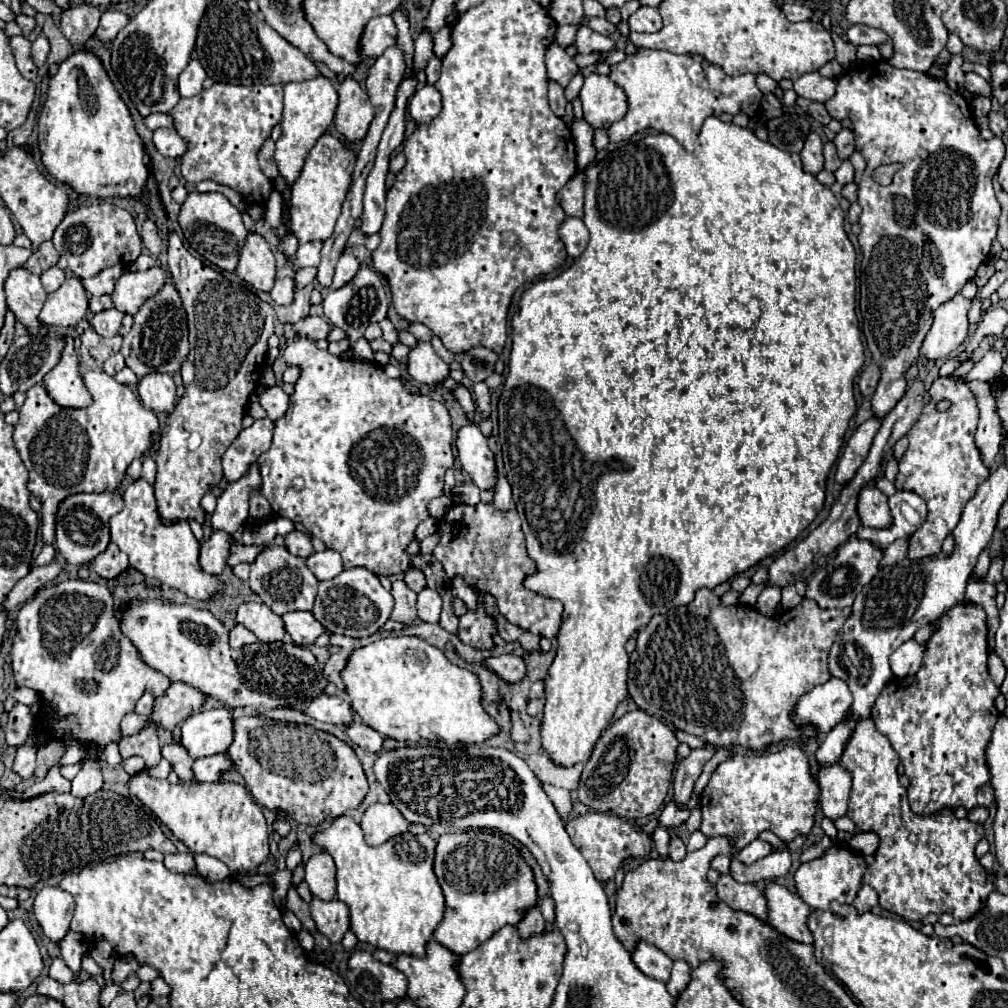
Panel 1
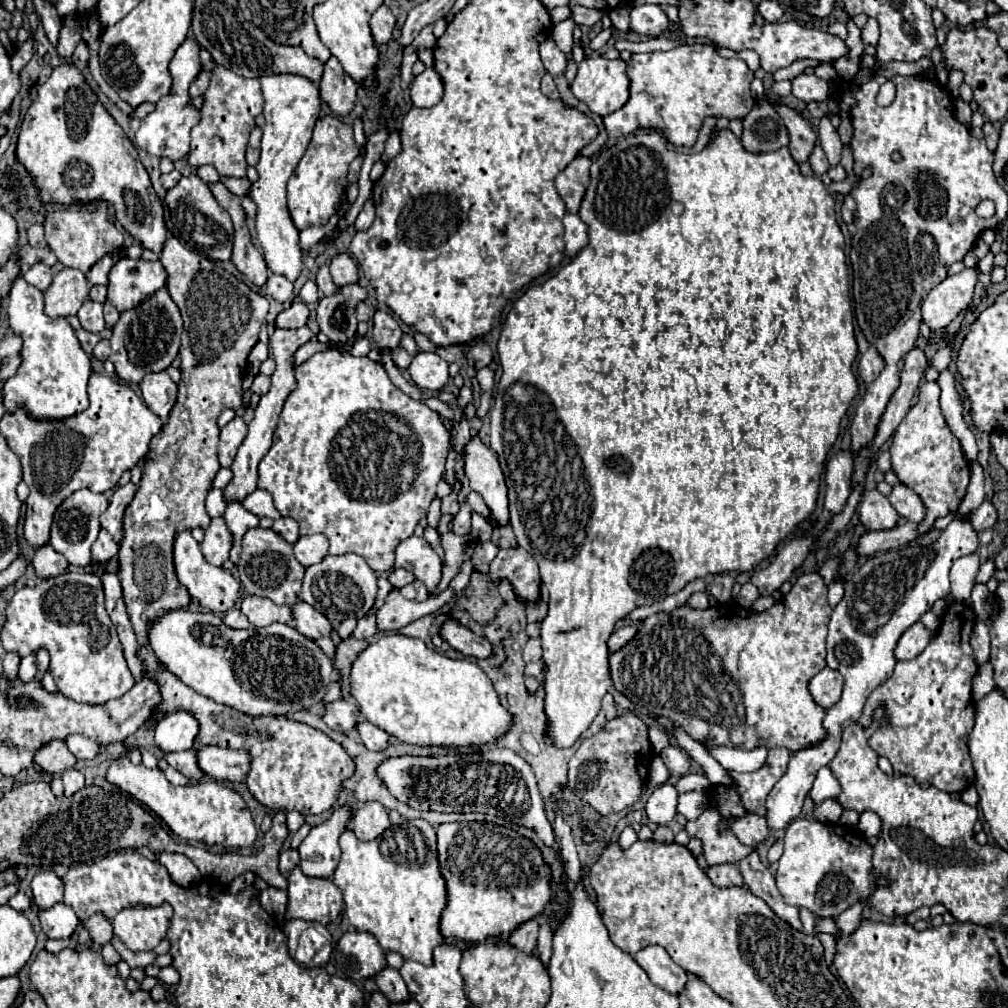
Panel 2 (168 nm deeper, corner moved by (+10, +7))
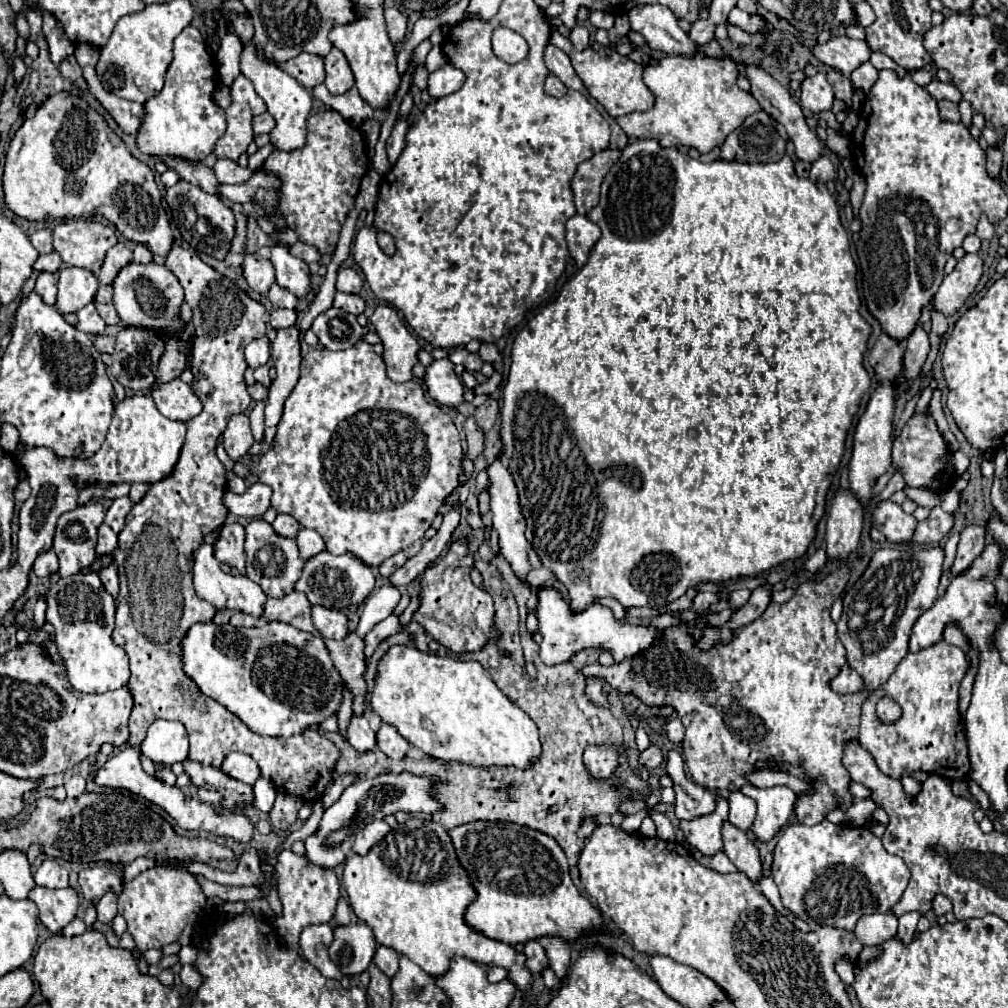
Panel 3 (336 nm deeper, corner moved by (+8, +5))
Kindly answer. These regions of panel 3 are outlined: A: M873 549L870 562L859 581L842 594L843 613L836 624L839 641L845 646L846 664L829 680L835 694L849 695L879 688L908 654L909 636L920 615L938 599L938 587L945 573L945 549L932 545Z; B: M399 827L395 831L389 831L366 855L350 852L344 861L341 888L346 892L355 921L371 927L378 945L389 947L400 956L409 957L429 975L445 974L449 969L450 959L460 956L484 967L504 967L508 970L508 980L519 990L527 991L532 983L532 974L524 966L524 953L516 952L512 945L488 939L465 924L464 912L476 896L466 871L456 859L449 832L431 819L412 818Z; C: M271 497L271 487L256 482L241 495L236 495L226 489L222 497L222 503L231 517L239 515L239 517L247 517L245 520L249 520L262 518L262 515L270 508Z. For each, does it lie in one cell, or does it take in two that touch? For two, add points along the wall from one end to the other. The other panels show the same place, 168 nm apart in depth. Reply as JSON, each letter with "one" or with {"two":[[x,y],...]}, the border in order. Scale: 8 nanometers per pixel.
{"A":{"two":[[846,665],[859,676],[862,689]]},"B":"one","C":"one"}

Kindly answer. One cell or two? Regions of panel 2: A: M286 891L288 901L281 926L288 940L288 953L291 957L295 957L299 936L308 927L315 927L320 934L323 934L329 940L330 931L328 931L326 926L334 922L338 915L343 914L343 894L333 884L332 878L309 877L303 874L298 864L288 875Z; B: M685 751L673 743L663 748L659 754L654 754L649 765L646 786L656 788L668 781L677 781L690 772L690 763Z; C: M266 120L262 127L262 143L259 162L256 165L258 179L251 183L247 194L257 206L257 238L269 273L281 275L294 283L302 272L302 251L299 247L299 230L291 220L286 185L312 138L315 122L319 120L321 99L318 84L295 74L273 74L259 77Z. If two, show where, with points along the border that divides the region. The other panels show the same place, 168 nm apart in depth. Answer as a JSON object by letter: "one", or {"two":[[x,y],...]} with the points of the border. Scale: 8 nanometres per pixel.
{"A":{"two":[[284,921],[300,918],[316,920],[325,926]]},"B":{"two":[[658,754],[668,771],[670,780]]},"C":"one"}

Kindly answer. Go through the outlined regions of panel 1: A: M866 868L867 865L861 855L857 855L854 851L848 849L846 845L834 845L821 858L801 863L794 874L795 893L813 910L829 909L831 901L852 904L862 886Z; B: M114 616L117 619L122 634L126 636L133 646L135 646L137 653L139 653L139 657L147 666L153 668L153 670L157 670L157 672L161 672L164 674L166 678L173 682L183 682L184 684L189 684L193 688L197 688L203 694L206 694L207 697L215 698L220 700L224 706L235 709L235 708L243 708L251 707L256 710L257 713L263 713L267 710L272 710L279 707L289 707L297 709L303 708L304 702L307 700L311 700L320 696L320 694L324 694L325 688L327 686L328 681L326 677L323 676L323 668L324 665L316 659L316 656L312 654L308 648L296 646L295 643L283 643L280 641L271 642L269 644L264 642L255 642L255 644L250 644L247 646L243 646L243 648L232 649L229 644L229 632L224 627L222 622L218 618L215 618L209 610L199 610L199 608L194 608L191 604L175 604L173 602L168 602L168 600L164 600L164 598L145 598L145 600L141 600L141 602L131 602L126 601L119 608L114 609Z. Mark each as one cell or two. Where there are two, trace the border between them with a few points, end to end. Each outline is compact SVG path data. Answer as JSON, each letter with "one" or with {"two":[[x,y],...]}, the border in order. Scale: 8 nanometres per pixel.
{"A":"one","B":"one"}

